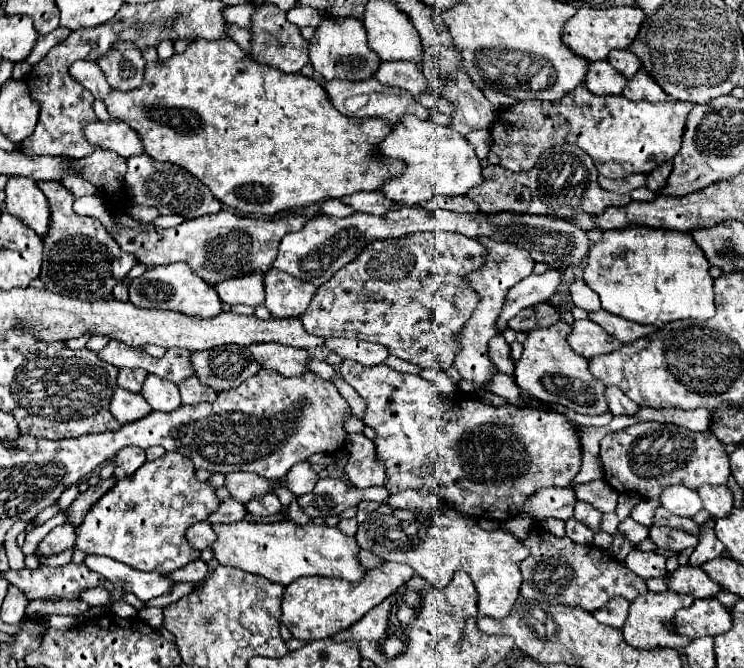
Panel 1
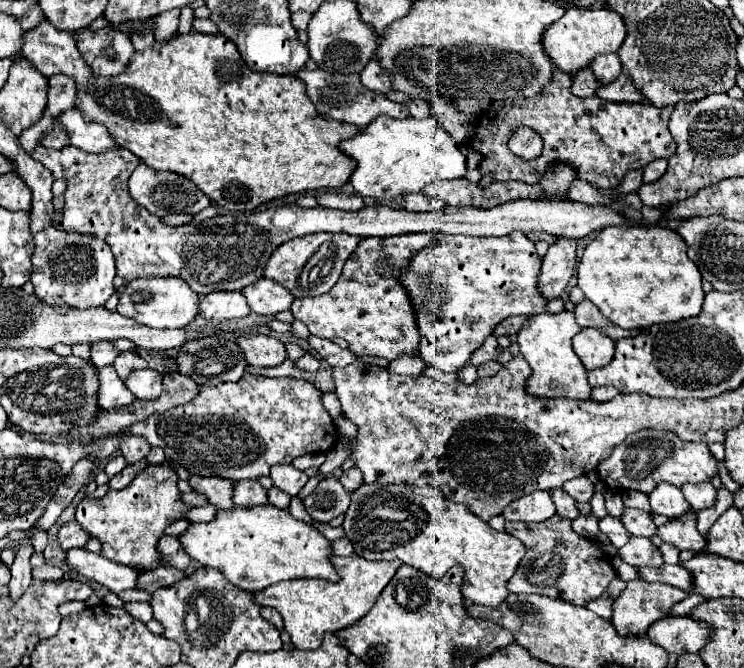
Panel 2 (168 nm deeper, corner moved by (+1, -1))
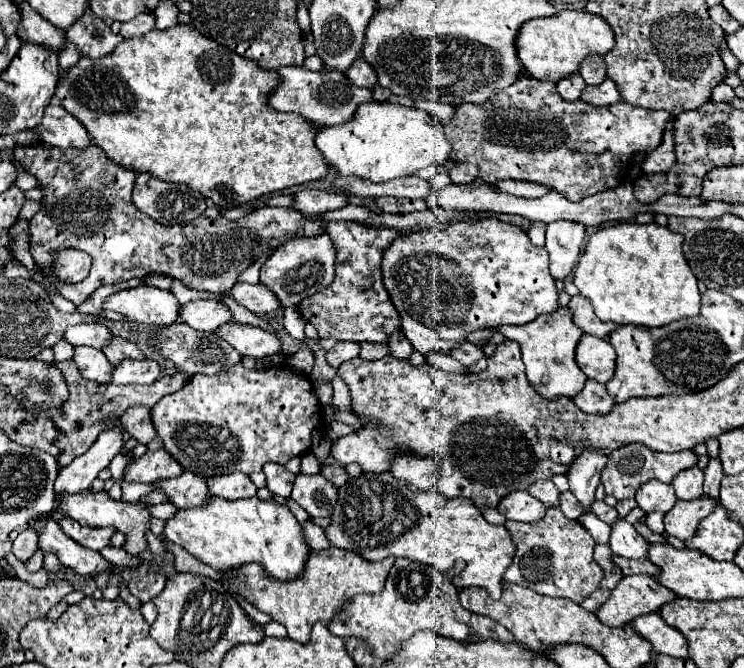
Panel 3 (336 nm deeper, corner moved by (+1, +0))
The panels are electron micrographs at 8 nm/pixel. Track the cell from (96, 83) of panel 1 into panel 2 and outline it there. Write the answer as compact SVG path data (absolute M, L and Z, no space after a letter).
M42 20L36 28L26 30L22 34L22 56L26 60L30 60L44 76L52 76L52 74L72 76L76 80L78 88L86 88L86 84L88 84L90 76L92 76L90 68L86 68L86 64L82 64L82 56L78 56L74 36L70 32L54 28L48 20Z

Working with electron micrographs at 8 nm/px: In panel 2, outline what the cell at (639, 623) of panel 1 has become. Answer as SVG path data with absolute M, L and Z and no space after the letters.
M630 580L626 584L626 588L622 590L622 594L614 600L612 604L612 626L620 632L620 636L634 636L634 634L642 634L648 630L648 626L652 622L656 622L658 618L664 618L668 614L668 610L684 600L688 596L688 592L680 590L680 588L674 588L674 586L668 586L668 584L650 584L646 580Z

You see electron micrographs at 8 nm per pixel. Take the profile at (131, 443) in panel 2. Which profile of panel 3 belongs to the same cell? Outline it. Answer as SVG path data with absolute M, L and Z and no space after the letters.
M142 405L130 407L130 411L126 411L122 415L120 423L122 423L122 429L142 445L148 445L156 437L156 431L150 421L150 409L146 409Z

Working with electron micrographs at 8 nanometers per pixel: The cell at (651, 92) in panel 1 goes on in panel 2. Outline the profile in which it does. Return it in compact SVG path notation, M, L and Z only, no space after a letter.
M620 74L614 82L600 86L596 90L596 96L610 102L642 102L642 92L638 92L624 74Z

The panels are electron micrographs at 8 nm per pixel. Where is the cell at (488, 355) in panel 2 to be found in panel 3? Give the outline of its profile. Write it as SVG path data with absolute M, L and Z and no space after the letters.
M462 343L458 349L454 349L452 353L450 353L456 361L460 361L464 367L470 367L472 363L476 363L478 359L482 359L484 357L484 349L480 347L480 345L476 345L476 343Z

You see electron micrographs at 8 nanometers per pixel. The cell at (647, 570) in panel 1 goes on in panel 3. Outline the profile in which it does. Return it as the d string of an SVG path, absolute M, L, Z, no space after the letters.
M620 519L612 525L612 537L610 537L610 549L626 559L642 559L648 557L650 543L630 525L628 521Z

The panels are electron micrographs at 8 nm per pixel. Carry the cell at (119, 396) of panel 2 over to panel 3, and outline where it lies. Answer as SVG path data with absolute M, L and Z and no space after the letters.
M76 347L74 363L78 365L80 373L96 383L110 383L110 375L114 371L114 365L106 359L106 355L100 349L92 347Z

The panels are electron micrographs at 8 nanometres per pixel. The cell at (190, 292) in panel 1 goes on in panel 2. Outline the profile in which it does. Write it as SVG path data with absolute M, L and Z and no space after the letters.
M138 278L122 292L116 312L150 328L184 328L198 314L198 296L180 278Z

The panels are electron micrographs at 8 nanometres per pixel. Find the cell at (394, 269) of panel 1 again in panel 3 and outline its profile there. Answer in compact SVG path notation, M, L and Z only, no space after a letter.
M330 223L326 225L338 255L336 255L336 277L330 287L304 299L298 305L304 321L312 323L322 339L332 337L338 341L352 343L388 343L390 335L400 329L400 315L390 301L390 295L382 281L382 259L384 249L404 233L388 227L364 227L360 223Z

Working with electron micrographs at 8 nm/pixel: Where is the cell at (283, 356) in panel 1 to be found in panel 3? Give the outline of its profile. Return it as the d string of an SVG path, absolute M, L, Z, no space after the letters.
M226 323L218 329L218 335L224 337L240 355L250 355L254 359L270 357L282 351L282 343L276 335L266 333L260 327L240 325L240 323Z

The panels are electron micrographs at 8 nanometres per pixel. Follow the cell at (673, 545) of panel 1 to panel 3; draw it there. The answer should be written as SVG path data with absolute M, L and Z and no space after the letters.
M700 497L694 501L676 501L676 507L672 507L664 515L666 533L682 541L692 539L702 517L708 517L714 511L714 507L716 507L714 501L706 497Z

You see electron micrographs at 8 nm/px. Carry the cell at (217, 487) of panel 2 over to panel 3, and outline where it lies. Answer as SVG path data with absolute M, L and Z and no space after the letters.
M182 473L174 479L164 479L156 483L158 489L162 489L170 503L174 503L178 509L190 509L190 507L202 507L212 497L206 479L194 473Z

